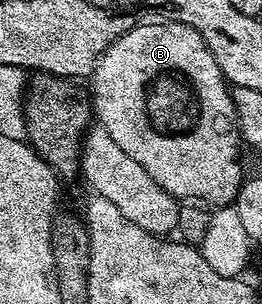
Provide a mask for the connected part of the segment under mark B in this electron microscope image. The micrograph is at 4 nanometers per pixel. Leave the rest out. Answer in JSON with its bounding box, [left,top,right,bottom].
[92,20,244,208]

